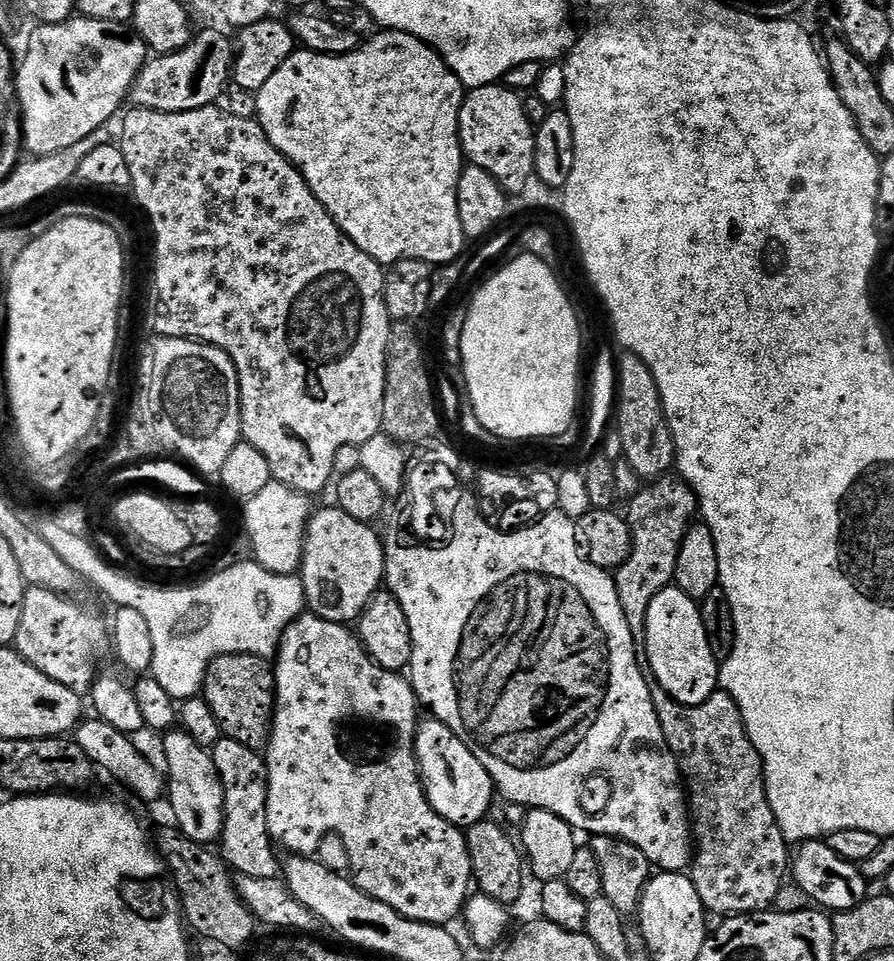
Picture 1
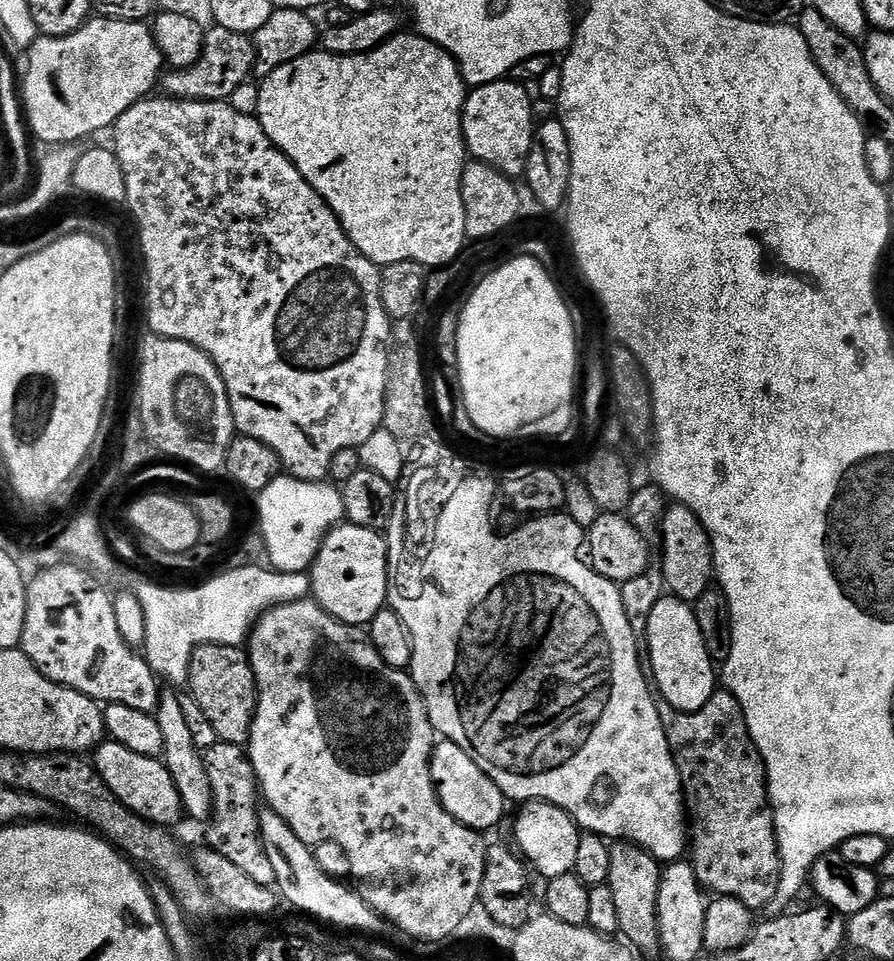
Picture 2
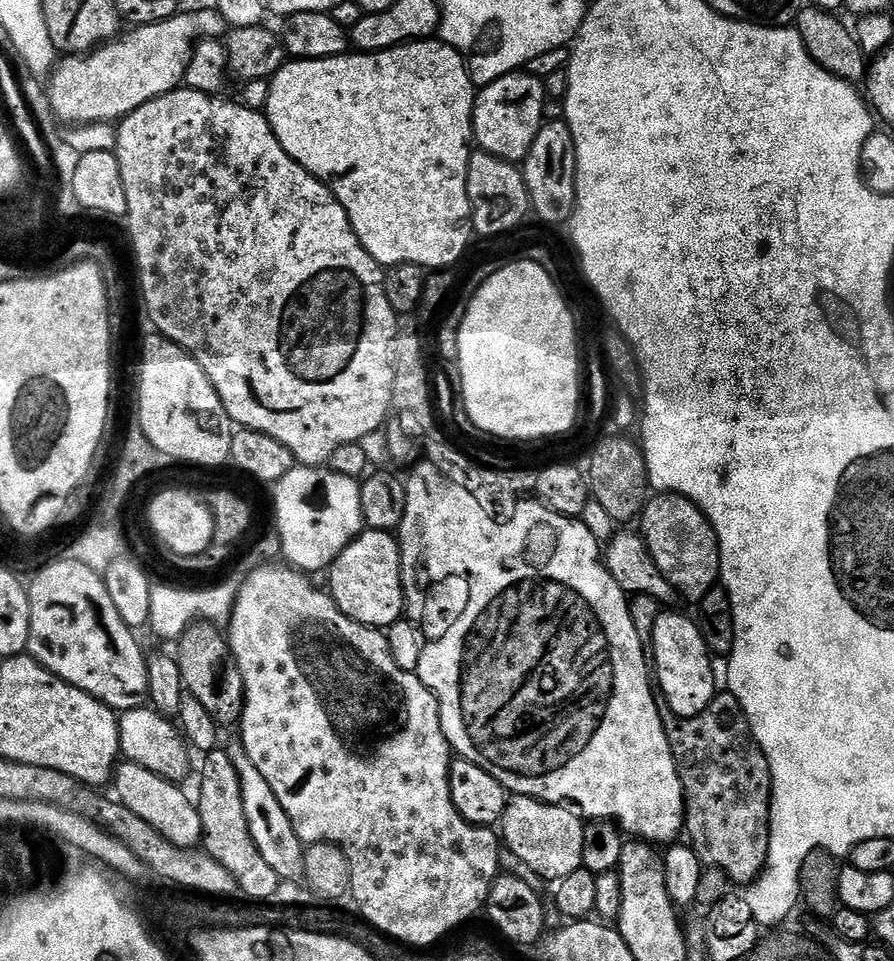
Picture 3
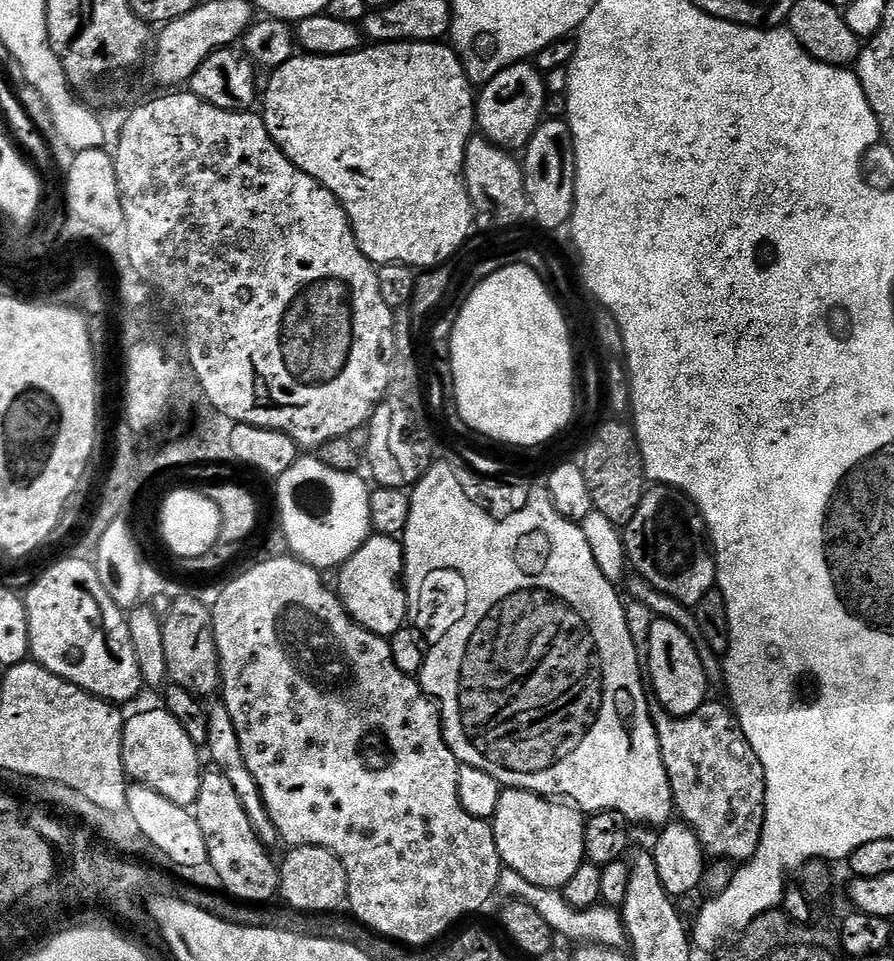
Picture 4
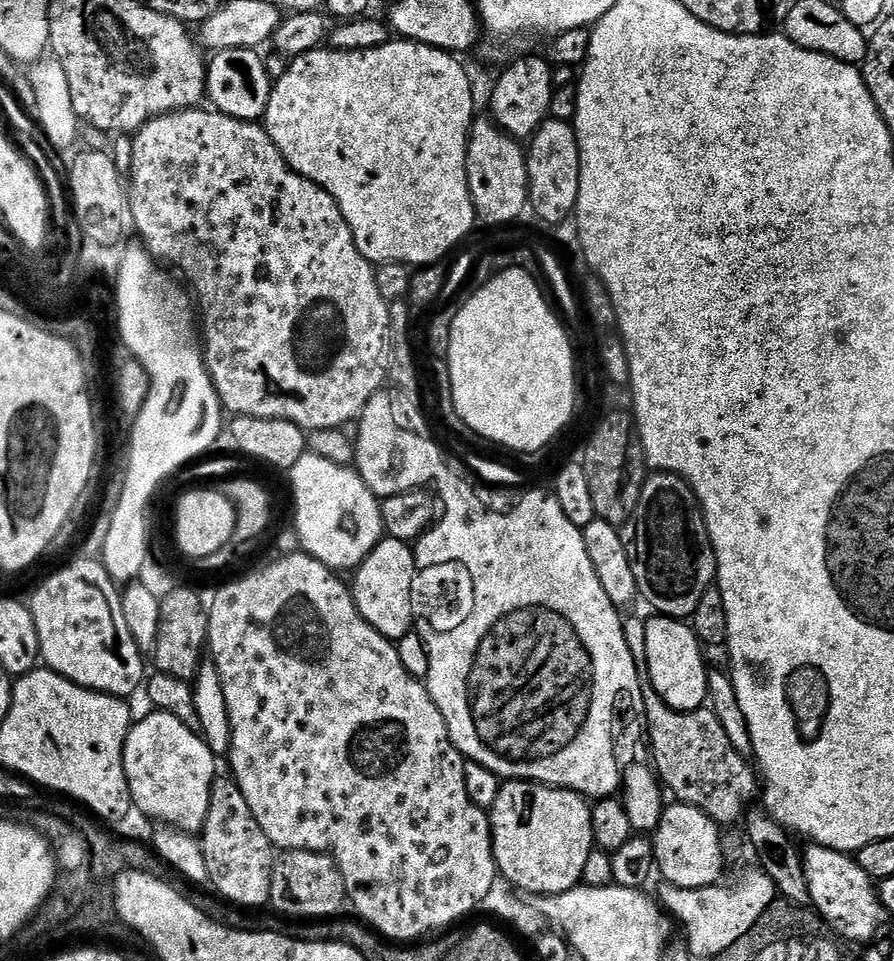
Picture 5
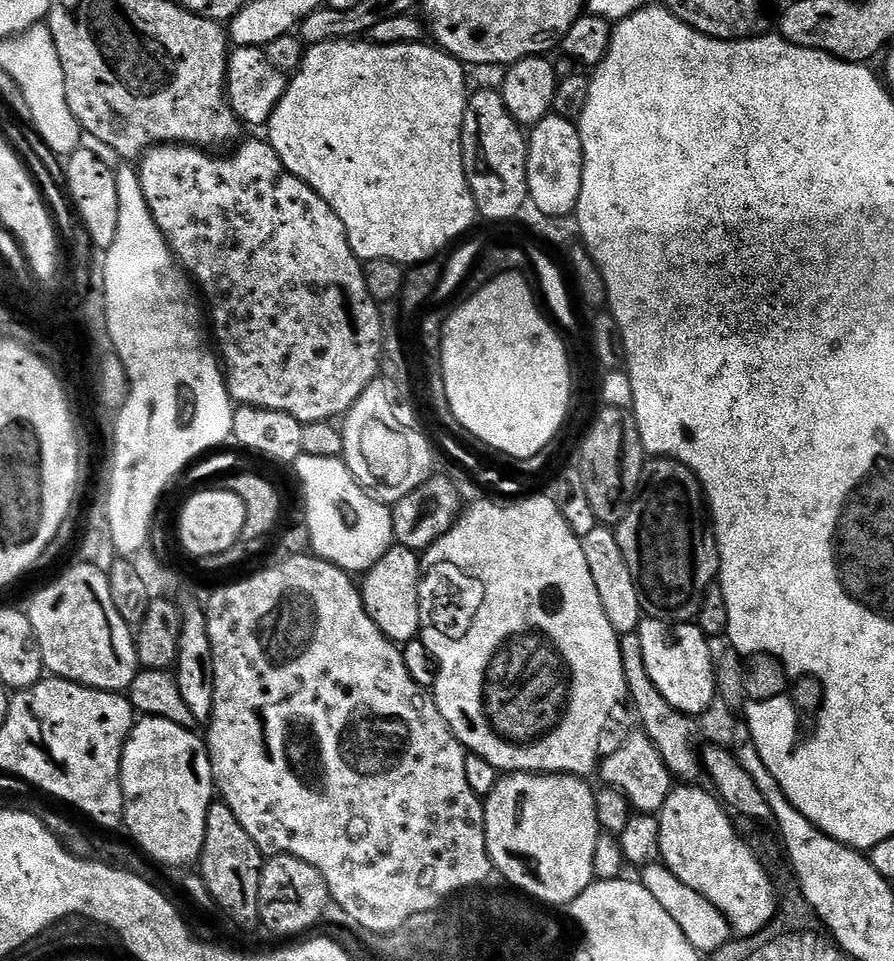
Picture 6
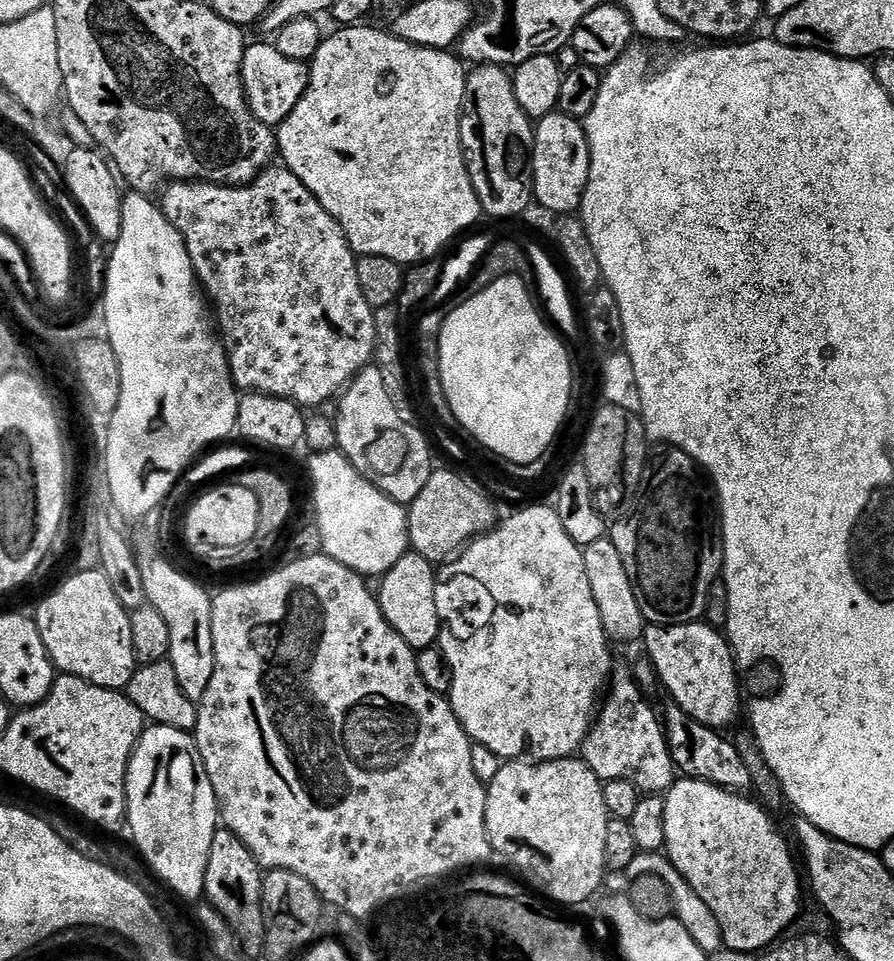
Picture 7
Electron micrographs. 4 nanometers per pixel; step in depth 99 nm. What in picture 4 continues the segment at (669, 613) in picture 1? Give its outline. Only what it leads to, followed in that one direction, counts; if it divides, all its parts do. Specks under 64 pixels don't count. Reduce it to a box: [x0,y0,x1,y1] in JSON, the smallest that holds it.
[646,618,710,716]

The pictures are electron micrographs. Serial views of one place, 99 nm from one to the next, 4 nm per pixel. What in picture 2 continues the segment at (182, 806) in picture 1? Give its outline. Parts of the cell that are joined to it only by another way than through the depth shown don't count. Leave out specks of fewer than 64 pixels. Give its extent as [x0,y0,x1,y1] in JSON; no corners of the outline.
[154,691,214,822]

